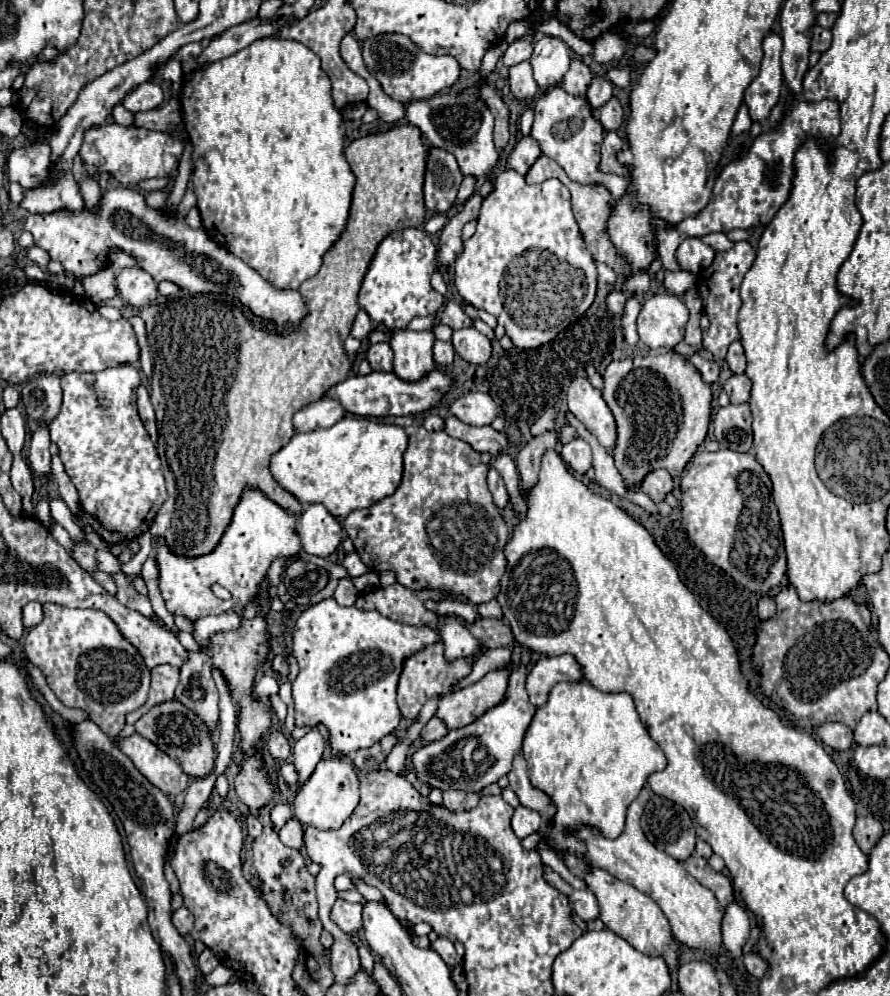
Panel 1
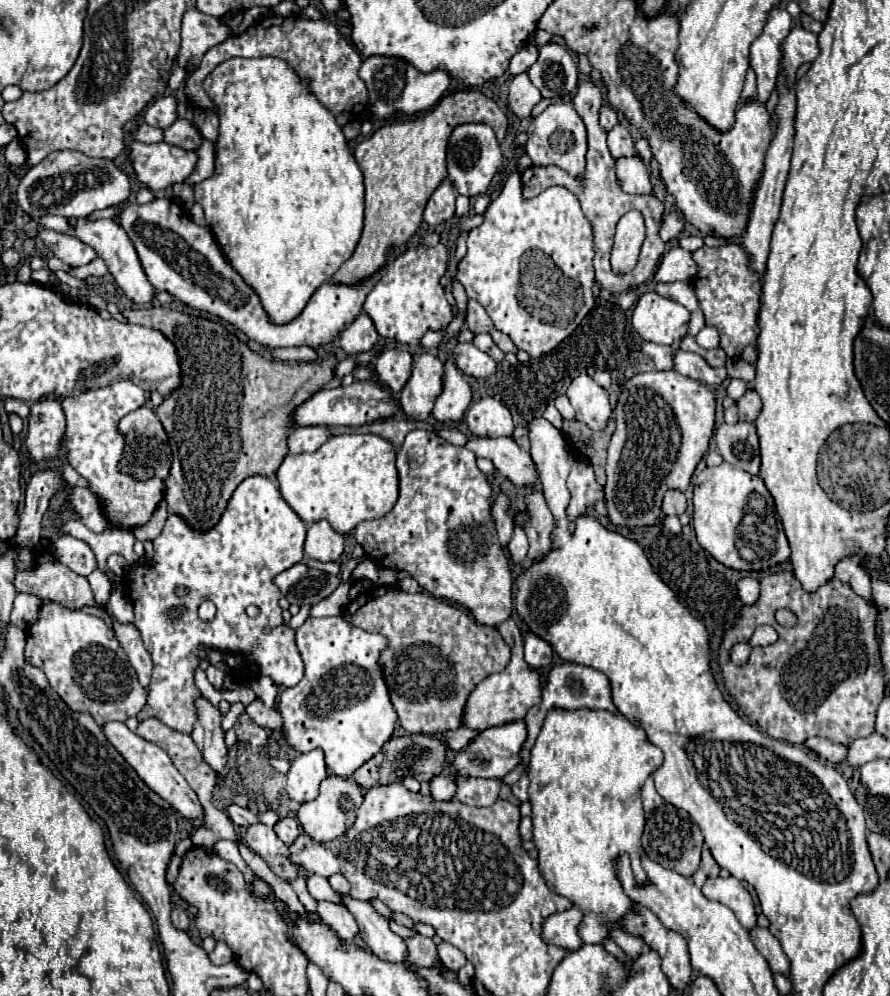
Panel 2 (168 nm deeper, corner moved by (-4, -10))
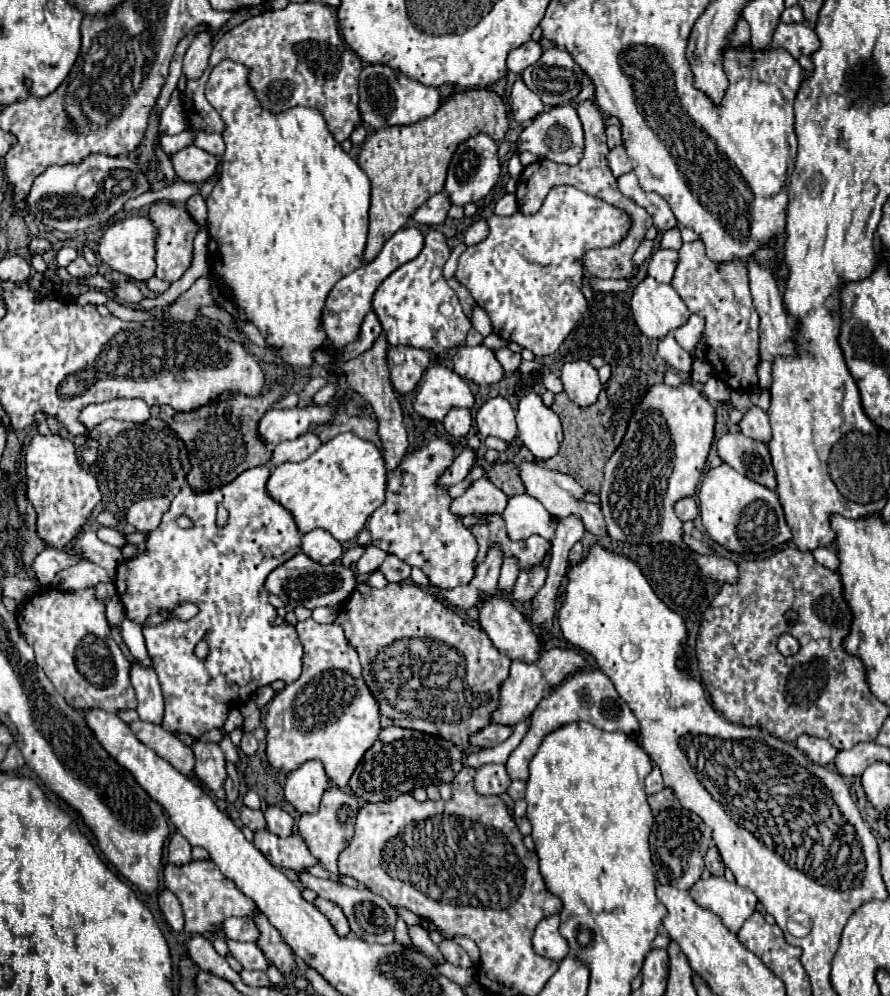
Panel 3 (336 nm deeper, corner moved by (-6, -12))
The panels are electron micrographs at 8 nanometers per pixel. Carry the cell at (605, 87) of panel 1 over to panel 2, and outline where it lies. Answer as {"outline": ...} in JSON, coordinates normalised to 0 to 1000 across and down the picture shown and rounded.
{"outline":[[[676,104],[676,108],[674,108],[674,127],[679,129],[679,131],[685,131],[688,127],[692,127],[694,124],[694,114],[692,114],[692,110],[685,106],[685,104]]]}

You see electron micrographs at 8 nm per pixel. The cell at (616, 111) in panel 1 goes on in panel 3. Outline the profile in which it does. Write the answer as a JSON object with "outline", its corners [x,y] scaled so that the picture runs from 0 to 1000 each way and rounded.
{"outline":[[[692,147],[692,149],[685,151],[683,165],[685,165],[685,171],[688,171],[688,175],[692,179],[699,177],[699,175],[703,175],[703,173],[710,173],[710,163],[708,163],[701,147]]]}

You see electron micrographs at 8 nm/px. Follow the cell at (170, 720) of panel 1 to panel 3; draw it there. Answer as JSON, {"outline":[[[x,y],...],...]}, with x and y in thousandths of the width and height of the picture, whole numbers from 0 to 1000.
{"outline":[[[153,723],[153,725],[144,727],[144,729],[160,747],[164,747],[169,753],[173,753],[180,761],[189,763],[198,773],[202,773],[204,777],[211,777],[211,779],[218,777],[216,775],[218,757],[216,757],[213,749],[209,749],[196,737],[187,735],[182,729],[160,725],[160,723]]]}

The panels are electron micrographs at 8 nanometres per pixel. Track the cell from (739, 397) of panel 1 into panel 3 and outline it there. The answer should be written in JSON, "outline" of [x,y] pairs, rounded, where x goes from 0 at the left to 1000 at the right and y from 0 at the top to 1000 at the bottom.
{"outline":[[[845,408],[831,424],[831,434],[838,436],[845,442],[863,446],[865,440],[867,440],[867,430],[865,430],[865,424],[863,424],[863,416],[858,412],[854,412],[852,408]]]}

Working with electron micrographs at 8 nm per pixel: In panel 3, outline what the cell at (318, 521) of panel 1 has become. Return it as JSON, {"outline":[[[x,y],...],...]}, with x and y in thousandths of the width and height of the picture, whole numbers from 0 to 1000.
{"outline":[[[351,532],[339,538],[339,554],[360,566],[380,564],[384,558],[382,544],[366,532]]]}

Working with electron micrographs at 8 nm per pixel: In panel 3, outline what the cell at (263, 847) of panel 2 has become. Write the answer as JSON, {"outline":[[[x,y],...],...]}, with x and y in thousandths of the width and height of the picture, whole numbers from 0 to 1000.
{"outline":[[[279,809],[270,811],[270,821],[272,825],[281,831],[281,833],[292,833],[299,831],[299,823],[297,823],[297,815],[294,813],[283,813]]]}

